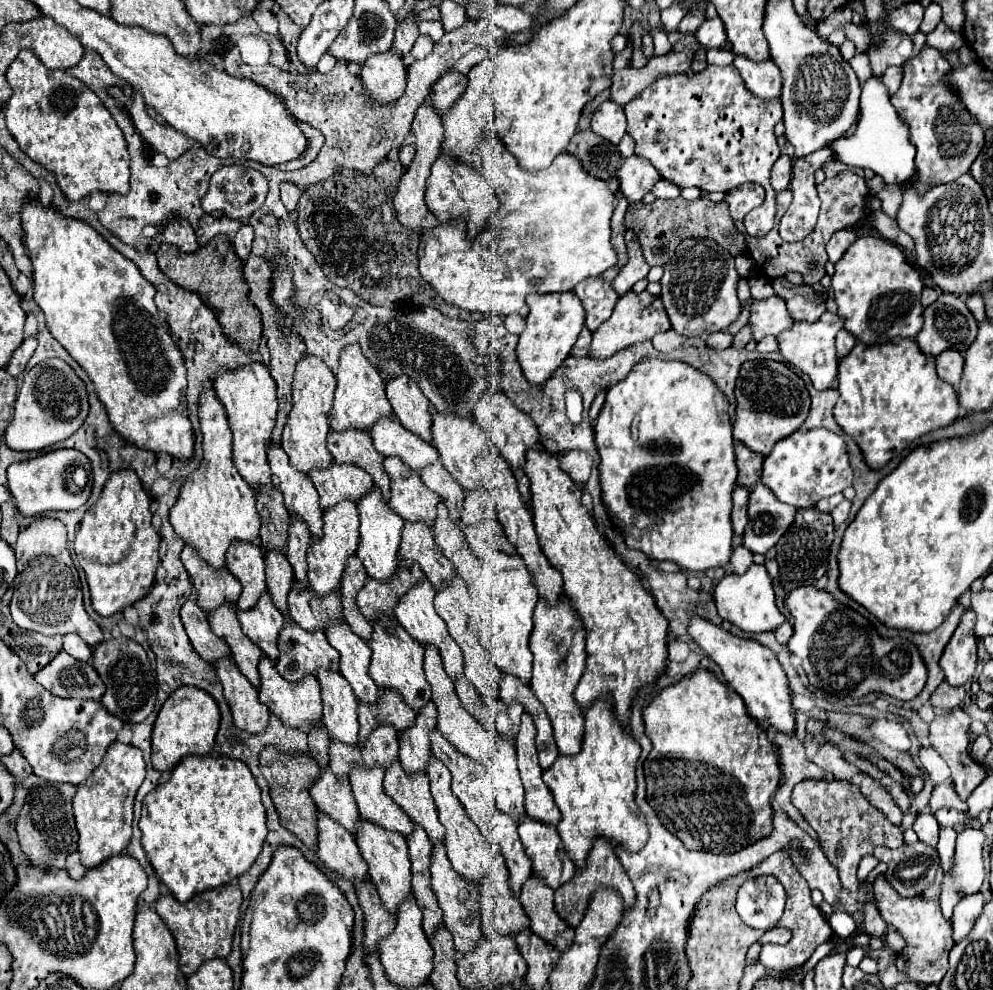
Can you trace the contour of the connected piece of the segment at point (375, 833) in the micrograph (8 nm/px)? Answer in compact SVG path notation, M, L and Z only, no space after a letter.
M361 819L361 829L357 833L357 845L359 851L365 859L365 863L369 865L369 877L371 883L377 887L377 893L383 901L383 907L397 915L399 907L403 901L407 901L407 897L411 895L411 861L407 857L407 843L399 833L393 831L385 831L379 825Z

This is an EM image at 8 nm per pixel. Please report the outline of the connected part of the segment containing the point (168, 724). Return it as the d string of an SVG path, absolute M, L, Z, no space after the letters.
M179 687L161 707L153 725L153 769L171 771L179 757L187 755L209 755L215 745L215 733L219 729L219 707L209 693L197 687Z

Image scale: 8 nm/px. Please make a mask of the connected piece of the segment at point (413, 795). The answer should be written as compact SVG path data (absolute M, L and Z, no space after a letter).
M399 761L385 771L385 793L409 815L415 825L421 825L431 837L431 845L441 843L445 827L437 819L437 809L429 791L429 777L415 773L407 775Z

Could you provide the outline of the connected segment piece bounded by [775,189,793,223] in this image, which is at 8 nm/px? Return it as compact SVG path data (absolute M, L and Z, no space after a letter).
M785 189L785 191L777 193L777 217L775 217L775 223L779 223L779 221L781 221L783 213L785 213L785 211L787 211L787 207L791 205L791 199L793 199L791 189Z

